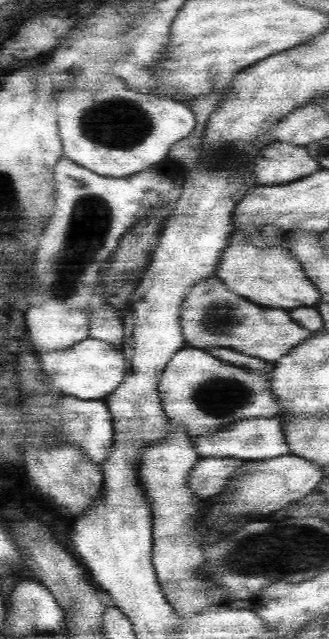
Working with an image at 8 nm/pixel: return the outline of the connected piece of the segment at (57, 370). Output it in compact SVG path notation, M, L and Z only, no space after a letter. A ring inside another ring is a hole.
M85 339L69 349L43 353L41 365L47 377L51 377L53 385L57 385L61 393L65 395L69 393L75 395L77 399L93 399L93 401L107 399L111 393L115 393L123 385L123 379L127 375L127 361L123 351L99 339Z

